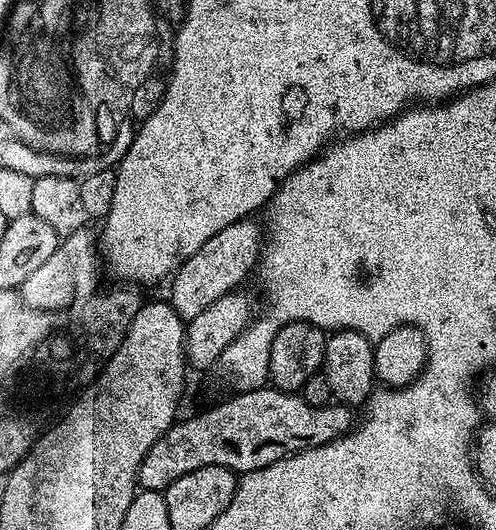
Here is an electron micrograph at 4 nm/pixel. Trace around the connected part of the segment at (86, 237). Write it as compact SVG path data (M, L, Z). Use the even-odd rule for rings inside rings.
M87 227L78 229L60 240L57 251L53 251L53 255L49 255L49 259L45 259L45 263L37 267L37 271L32 271L25 283L19 285L18 292L23 302L37 311L58 314L59 309L70 310L80 297L96 293L100 288L101 253L97 248L96 234L94 237L89 230Z

